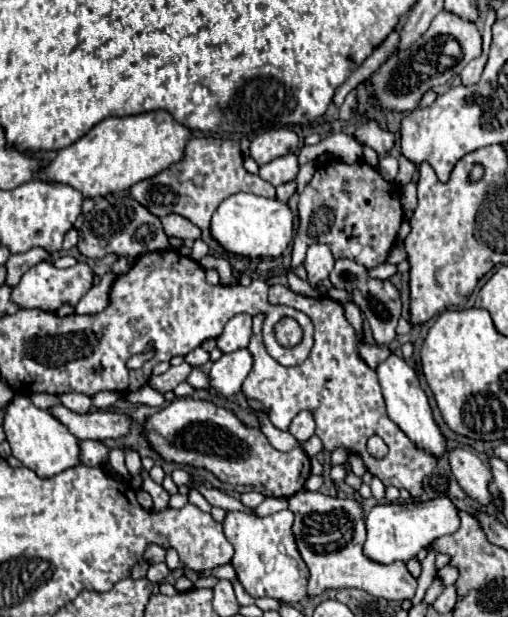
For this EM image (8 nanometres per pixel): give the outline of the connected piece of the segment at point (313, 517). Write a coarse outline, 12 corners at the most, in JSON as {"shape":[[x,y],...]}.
{"shape":[[290,497],[308,595],[358,587],[414,597],[406,563],[362,553],[366,527],[354,499]]}

